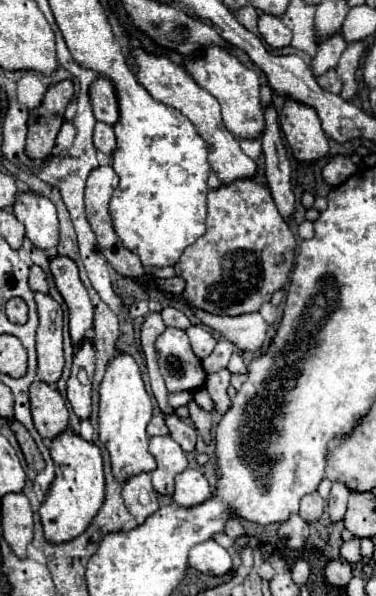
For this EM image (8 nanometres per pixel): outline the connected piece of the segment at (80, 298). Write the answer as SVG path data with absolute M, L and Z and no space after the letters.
M53 257L51 273L55 277L55 285L63 295L69 307L69 333L73 345L81 345L87 337L87 331L93 329L93 305L89 301L87 289L79 279L79 271L75 261L69 257Z

